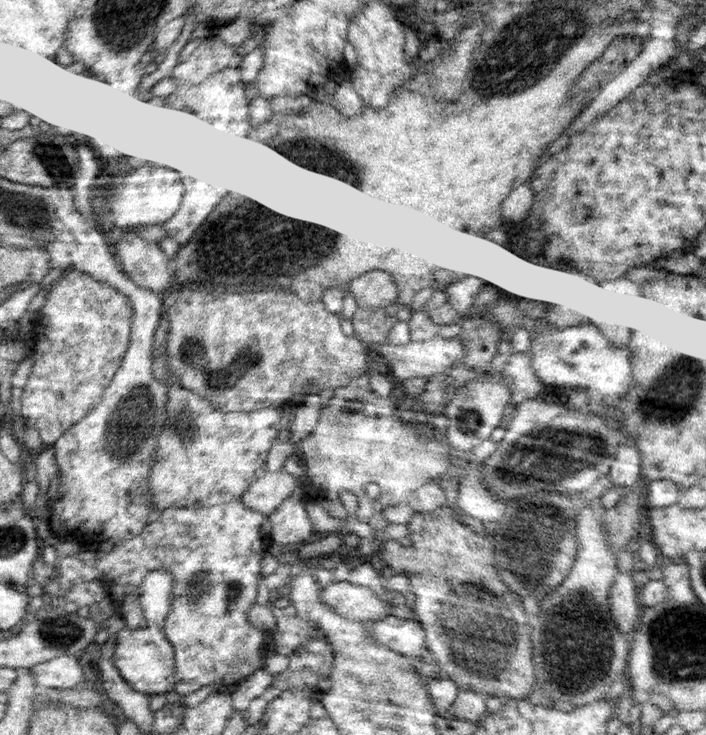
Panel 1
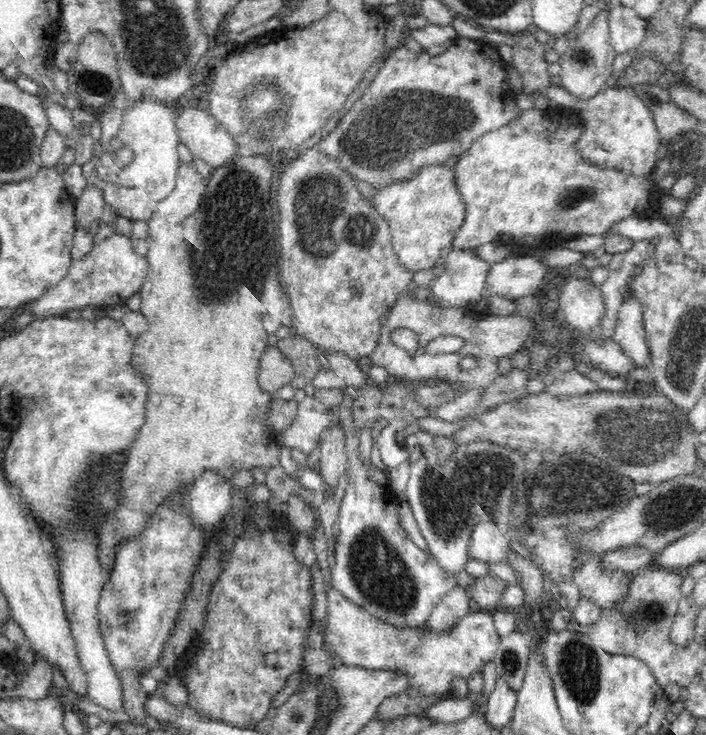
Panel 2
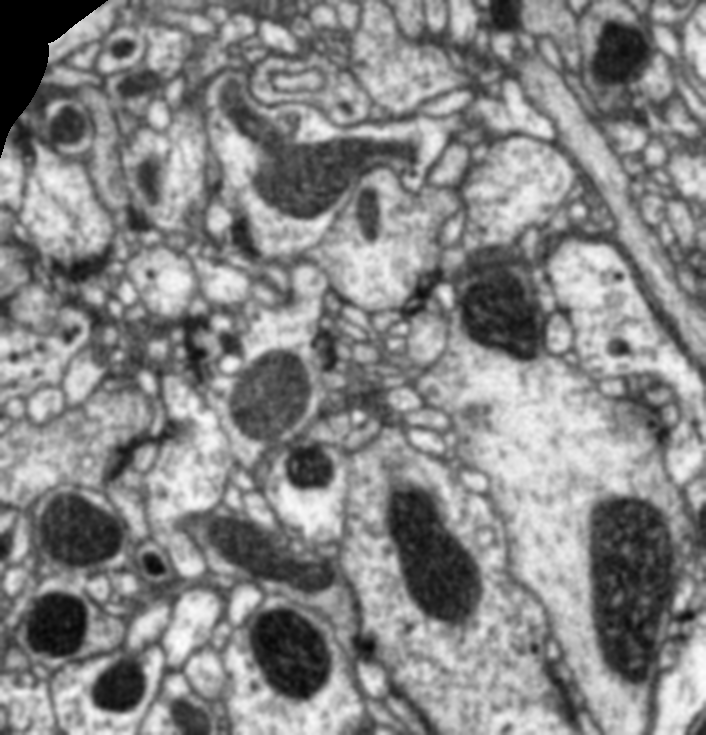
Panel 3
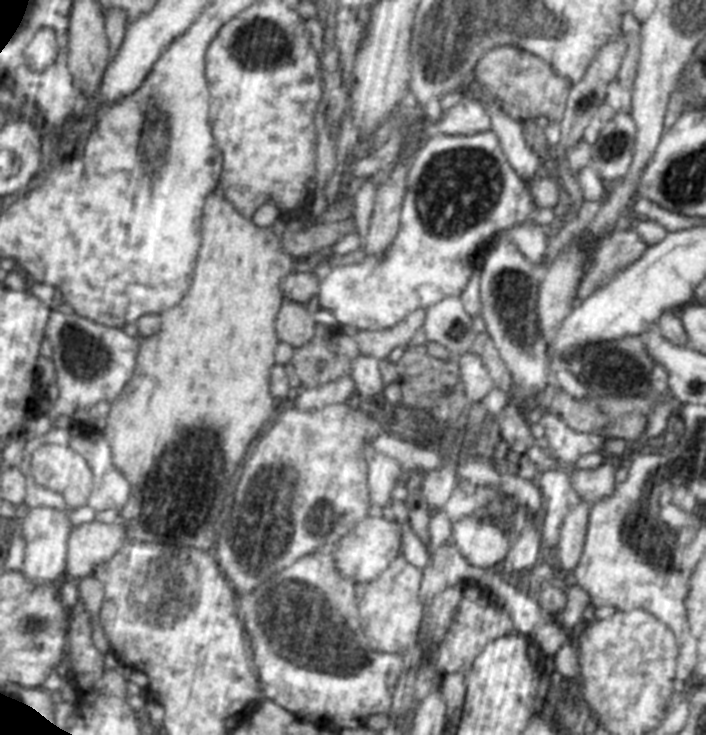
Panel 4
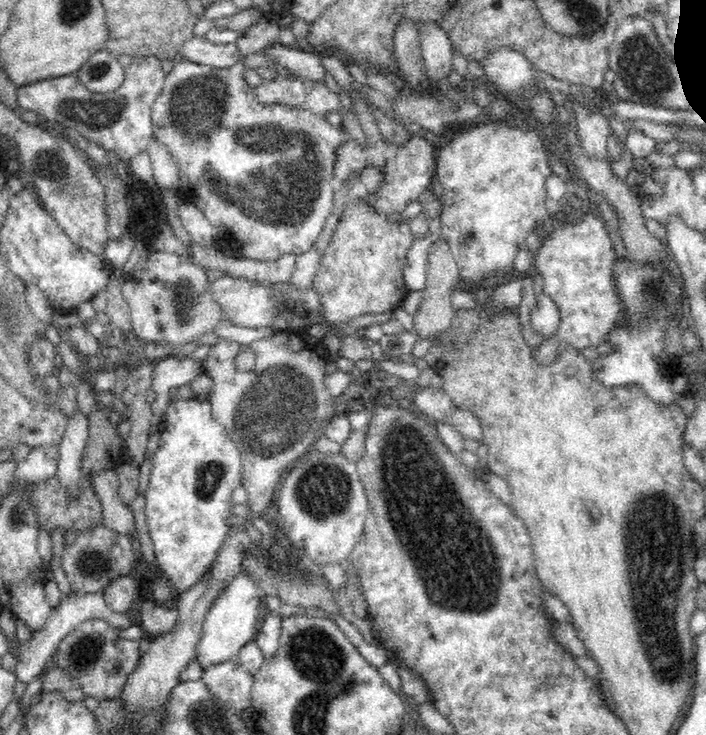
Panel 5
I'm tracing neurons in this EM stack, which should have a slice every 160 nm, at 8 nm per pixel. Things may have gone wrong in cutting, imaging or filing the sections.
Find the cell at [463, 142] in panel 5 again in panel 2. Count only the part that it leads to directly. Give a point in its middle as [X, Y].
[147, 129]

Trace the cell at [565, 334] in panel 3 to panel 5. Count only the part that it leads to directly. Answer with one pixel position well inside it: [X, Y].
[545, 320]

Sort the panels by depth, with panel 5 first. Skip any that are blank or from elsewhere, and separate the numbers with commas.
5, 3, 1, 2, 4

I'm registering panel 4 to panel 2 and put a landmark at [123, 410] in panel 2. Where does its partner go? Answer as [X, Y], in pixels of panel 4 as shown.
[177, 232]

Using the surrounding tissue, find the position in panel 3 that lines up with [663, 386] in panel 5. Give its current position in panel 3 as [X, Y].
[660, 416]

